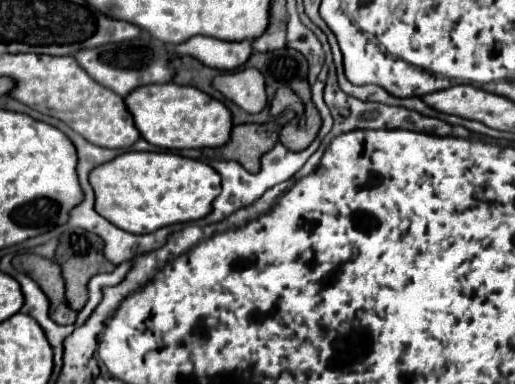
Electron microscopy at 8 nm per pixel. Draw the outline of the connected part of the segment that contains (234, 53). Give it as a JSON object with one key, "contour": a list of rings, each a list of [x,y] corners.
{"contour":[[[194,36],[188,42],[174,46],[174,52],[182,52],[184,56],[194,56],[210,68],[236,70],[246,64],[248,56],[254,50],[252,50],[252,44],[246,40],[242,44],[226,44],[224,40]]]}

